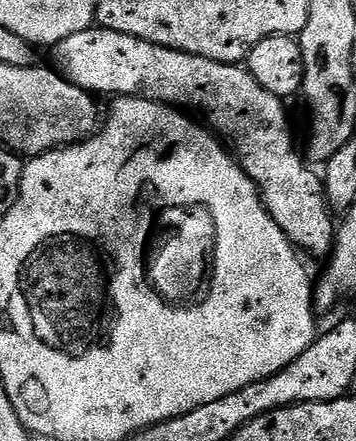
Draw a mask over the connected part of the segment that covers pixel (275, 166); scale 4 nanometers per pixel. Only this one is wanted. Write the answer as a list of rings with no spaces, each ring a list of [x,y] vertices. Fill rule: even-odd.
[[[97,24],[59,42],[56,53],[59,62],[57,65],[66,66],[65,77],[89,94],[110,94],[114,98],[147,98],[150,102],[163,102],[166,106],[185,108],[195,115],[203,114],[206,117],[205,125],[232,151],[242,171],[253,180],[272,220],[280,224],[280,228],[295,247],[322,259],[334,249],[336,215],[326,199],[326,189],[319,171],[314,171],[317,169],[307,161],[299,147],[298,150],[294,147],[294,134],[290,131],[290,118],[286,115],[287,103],[268,88],[262,87],[245,65],[217,62],[204,56],[180,52],[167,46],[152,44],[148,40],[140,40],[140,36],[128,36],[128,32],[116,32]]]

